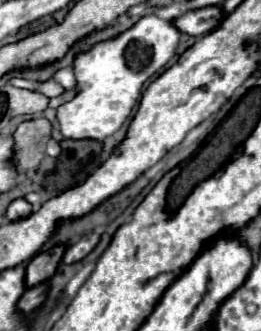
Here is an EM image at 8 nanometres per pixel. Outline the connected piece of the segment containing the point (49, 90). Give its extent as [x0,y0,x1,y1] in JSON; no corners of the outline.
[36,79,64,97]

